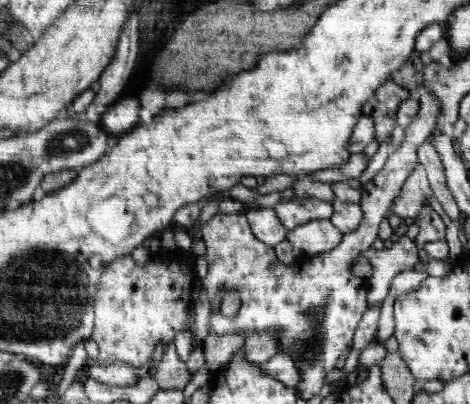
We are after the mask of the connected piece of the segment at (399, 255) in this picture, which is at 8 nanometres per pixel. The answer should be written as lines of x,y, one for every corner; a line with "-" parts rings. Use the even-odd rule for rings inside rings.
406,234
402,235
401,237
397,237
397,241
388,243
380,250
376,250
372,247
370,250
366,250
366,252
360,254
358,258
364,257
364,259
368,259
368,261
370,261
370,265
372,265
371,282
373,285
371,285
367,290
366,305
381,307
383,305
383,301
388,295
392,278
401,272
414,270
414,264
421,259
421,256
422,250
420,246
416,244
415,240
412,240
412,238
409,238

